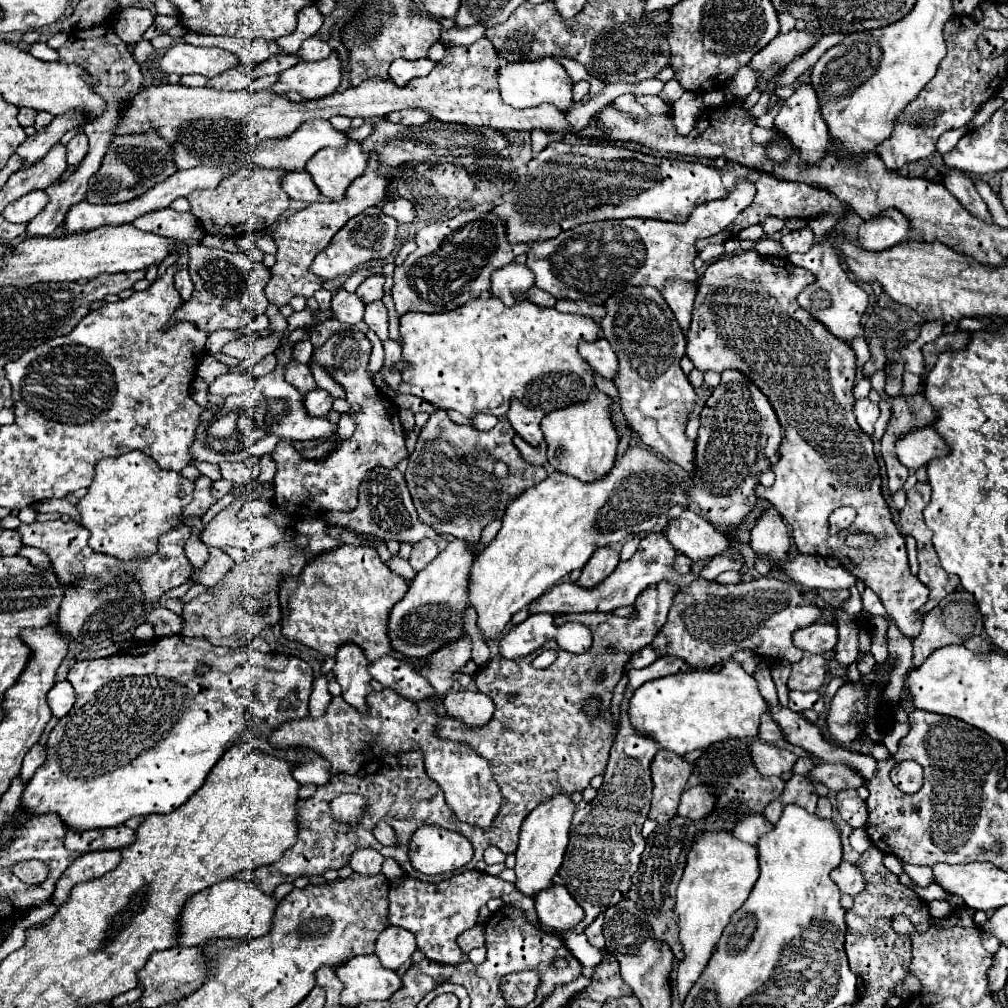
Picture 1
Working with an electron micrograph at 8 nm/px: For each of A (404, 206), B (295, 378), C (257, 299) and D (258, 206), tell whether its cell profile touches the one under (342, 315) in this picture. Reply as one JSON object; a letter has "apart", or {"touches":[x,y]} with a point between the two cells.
{"A":"apart","B":"apart","C":"apart","D":"apart"}

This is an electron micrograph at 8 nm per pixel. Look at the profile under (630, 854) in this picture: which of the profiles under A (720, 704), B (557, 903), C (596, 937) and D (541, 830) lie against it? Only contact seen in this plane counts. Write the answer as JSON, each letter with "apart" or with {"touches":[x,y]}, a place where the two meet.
{"A":{"touches":[632,695]},"B":{"touches":[577,902]},"C":{"touches":[593,920]},"D":{"touches":[567,842]}}

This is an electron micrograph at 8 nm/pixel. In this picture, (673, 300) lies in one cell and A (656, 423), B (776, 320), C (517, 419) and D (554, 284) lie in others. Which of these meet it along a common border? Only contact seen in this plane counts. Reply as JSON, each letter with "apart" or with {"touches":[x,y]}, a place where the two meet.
{"A":{"touches":[671,311]},"B":{"touches":[693,306]},"C":"apart","D":{"touches":[677,279]}}

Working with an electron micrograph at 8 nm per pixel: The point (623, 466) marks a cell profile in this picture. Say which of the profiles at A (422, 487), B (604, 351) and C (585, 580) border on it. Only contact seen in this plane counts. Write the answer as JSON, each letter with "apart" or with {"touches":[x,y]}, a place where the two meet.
{"A":{"touches":[521,494]},"B":"apart","C":{"touches":[593,554]}}

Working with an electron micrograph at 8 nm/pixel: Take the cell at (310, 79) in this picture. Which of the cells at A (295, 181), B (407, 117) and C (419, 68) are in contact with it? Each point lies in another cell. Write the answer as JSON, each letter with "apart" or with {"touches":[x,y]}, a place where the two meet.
{"A":"apart","B":"apart","C":"apart"}

